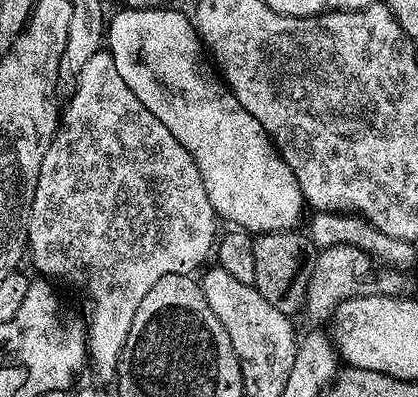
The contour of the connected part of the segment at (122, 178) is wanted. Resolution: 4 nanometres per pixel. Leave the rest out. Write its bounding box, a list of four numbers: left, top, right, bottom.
[26,51,216,378]

